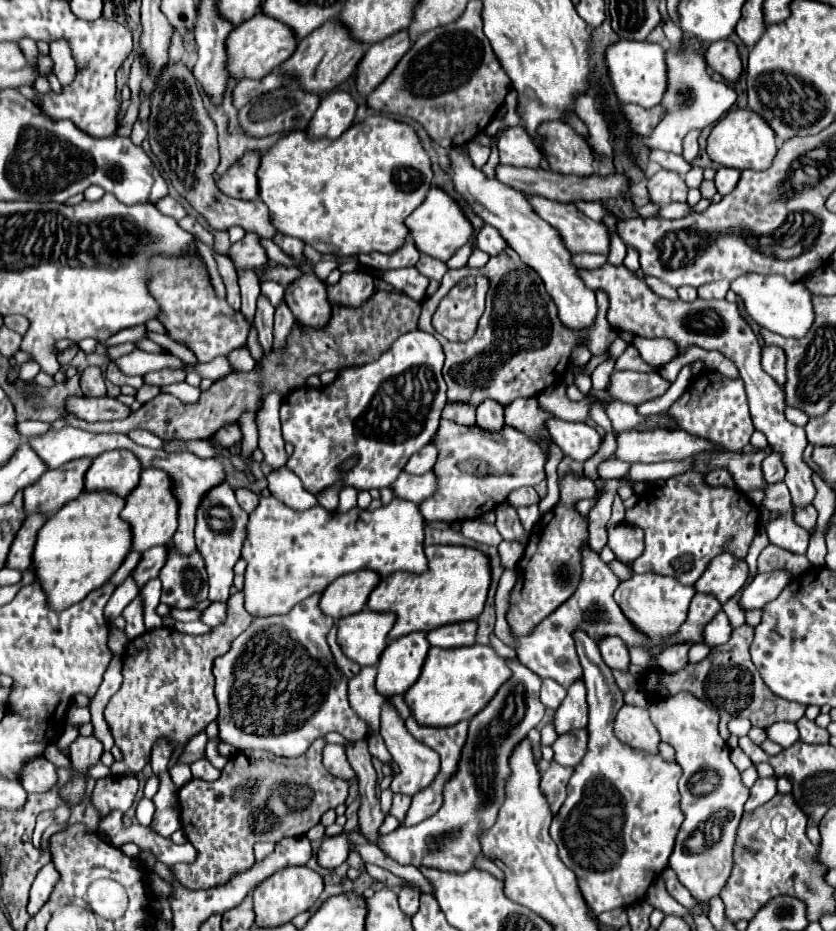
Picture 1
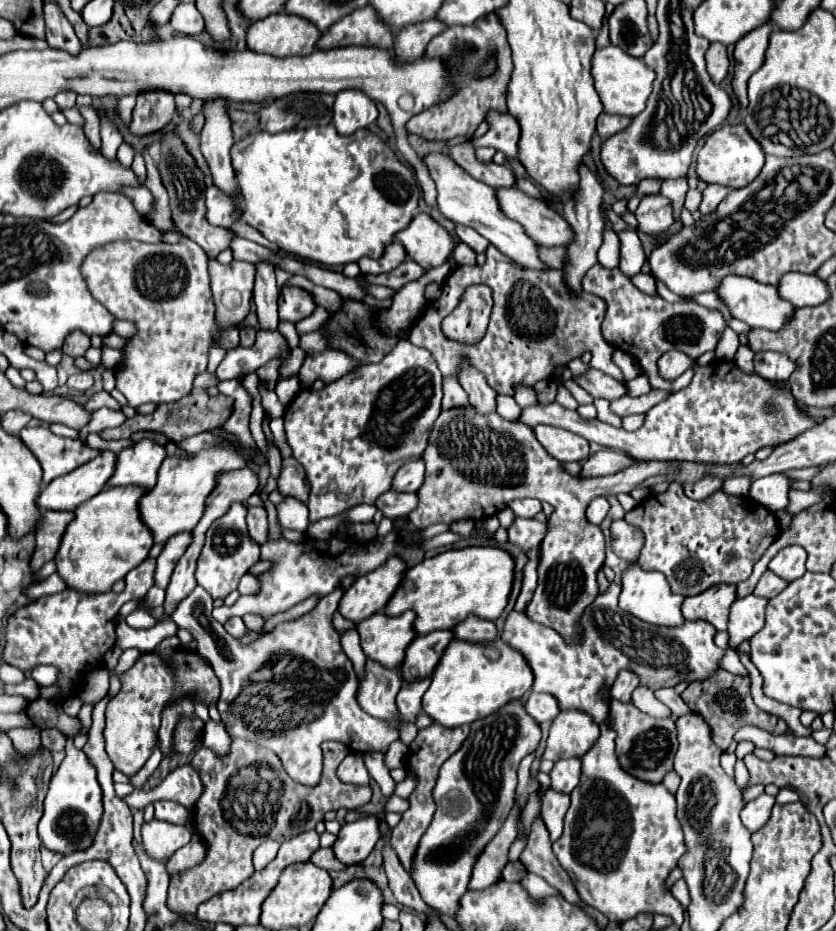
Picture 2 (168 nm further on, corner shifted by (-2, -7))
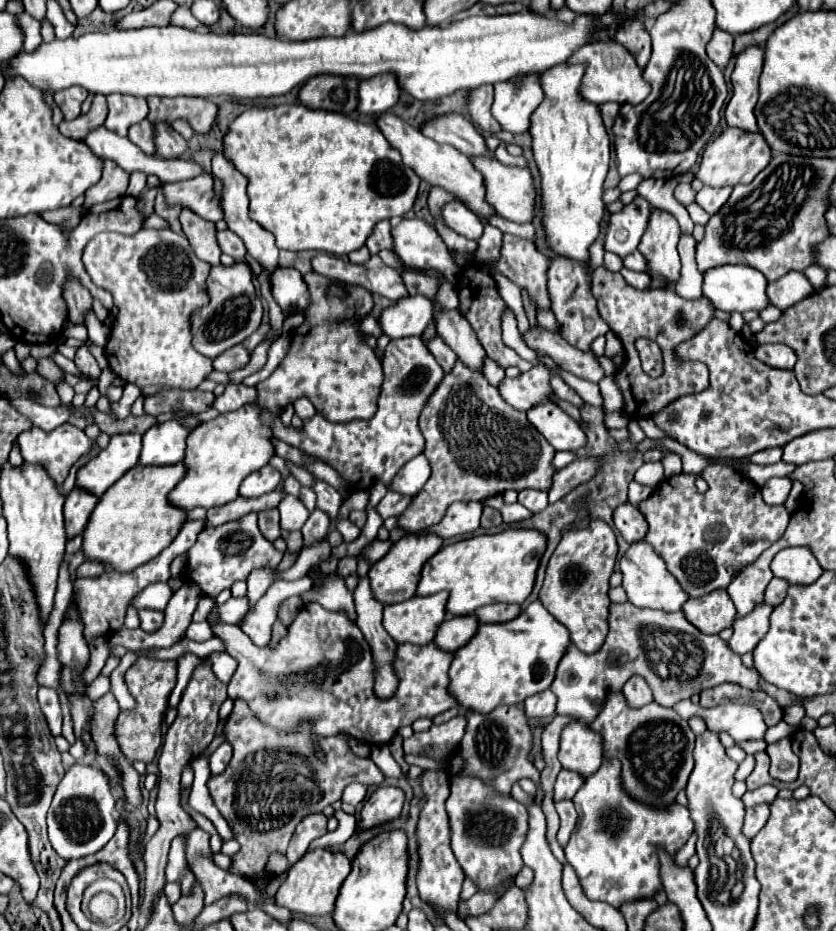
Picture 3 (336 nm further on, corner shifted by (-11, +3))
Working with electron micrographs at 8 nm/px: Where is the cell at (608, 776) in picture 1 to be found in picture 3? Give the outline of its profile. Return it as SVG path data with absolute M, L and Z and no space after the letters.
M603 759L599 771L589 775L583 787L573 797L579 821L565 847L565 857L575 869L583 893L593 901L605 901L619 909L623 903L635 899L653 899L663 891L659 879L659 847L667 847L671 857L693 835L693 821L687 807L677 801L667 811L643 807L623 795L623 779L619 779L617 759Z

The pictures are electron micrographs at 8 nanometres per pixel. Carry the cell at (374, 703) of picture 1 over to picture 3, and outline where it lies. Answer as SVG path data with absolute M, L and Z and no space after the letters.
M329 577L321 589L307 591L301 599L303 599L303 603L317 601L319 605L323 605L329 611L345 611L345 615L351 617L353 623L357 621L353 595L347 591L343 577Z

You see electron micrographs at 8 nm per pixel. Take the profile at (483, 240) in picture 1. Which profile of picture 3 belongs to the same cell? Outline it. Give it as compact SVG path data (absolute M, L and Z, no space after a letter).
M451 201L443 207L443 219L453 231L467 239L479 239L483 235L483 223L479 217L459 201Z

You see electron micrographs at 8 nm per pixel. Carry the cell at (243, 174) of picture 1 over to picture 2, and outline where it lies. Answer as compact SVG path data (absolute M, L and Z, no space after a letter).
M214 185L206 187L206 219L210 221L210 225L218 227L230 227L236 223L234 205L230 205L230 201L226 201L226 197L222 197L222 193L214 189Z

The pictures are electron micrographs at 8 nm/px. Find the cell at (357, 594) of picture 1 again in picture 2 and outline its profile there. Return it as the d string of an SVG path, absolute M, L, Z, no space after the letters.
M390 557L390 561L374 569L374 573L358 577L344 593L338 605L340 613L350 621L360 623L362 619L368 619L374 613L382 611L390 601L390 595L394 595L398 589L404 573L406 561L402 561L402 557Z

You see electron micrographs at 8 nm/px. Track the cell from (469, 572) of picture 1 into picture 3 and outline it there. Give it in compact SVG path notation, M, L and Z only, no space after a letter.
M507 529L503 533L477 535L471 539L445 545L423 565L415 595L425 597L439 591L449 591L449 601L447 601L449 617L471 615L477 607L483 607L489 603L523 603L533 589L535 571L539 567L539 559L543 551L545 551L545 535L539 531L529 531L529 529Z

